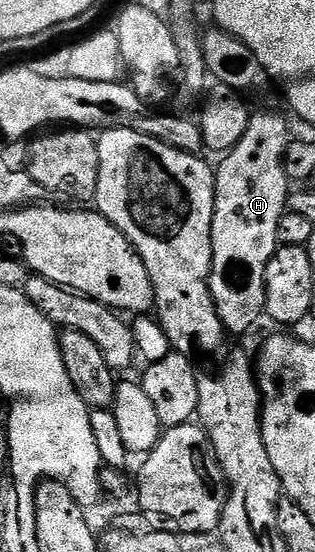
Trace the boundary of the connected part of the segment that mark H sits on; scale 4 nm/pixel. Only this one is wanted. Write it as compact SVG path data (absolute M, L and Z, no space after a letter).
M256 111L249 126L245 126L241 142L215 168L211 297L217 318L221 318L232 337L245 335L259 319L264 319L267 311L265 274L273 254L281 247L277 222L281 222L287 211L289 195L283 159L292 140L291 128L281 113Z

